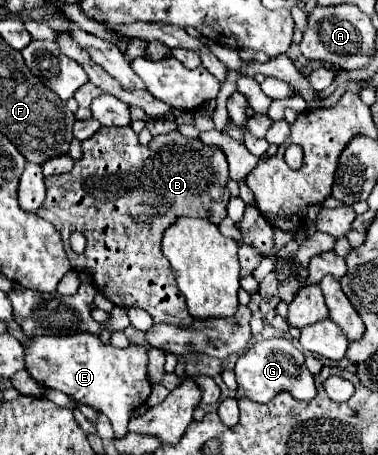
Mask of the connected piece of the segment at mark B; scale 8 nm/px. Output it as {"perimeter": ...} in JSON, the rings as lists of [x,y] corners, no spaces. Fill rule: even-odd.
{"perimeter":[[[131,126],[101,128],[95,138],[83,142],[83,158],[75,162],[71,172],[45,176],[47,196],[37,214],[55,224],[64,245],[70,245],[69,237],[73,230],[79,230],[87,238],[87,248],[83,254],[75,254],[71,246],[65,248],[69,262],[75,270],[93,274],[95,288],[115,306],[141,308],[151,314],[153,322],[167,322],[179,328],[189,328],[193,318],[187,314],[183,294],[179,294],[175,278],[171,276],[173,270],[167,258],[161,254],[161,234],[181,216],[203,218],[219,224],[227,216],[227,202],[231,198],[227,182],[227,158],[217,146],[205,146],[201,140],[185,138],[177,130],[165,136],[155,136],[147,146],[141,146]]]}

